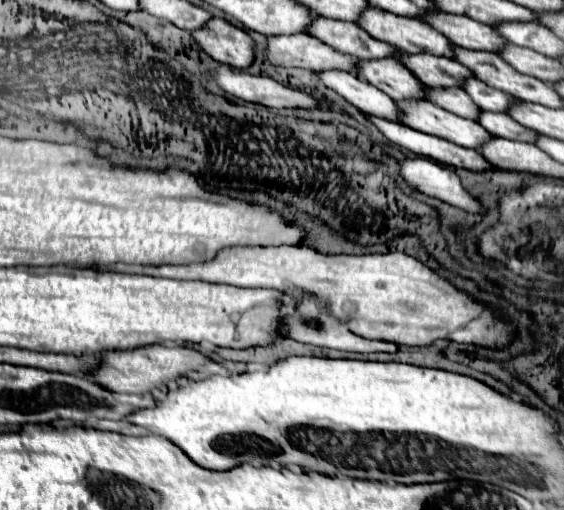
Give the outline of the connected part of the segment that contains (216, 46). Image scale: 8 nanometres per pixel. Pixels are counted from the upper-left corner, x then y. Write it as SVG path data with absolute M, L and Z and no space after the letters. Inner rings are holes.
M210 18L202 28L190 30L190 36L216 62L246 68L254 60L254 44L248 34L222 18ZM208 30L214 30L216 36L210 36Z

